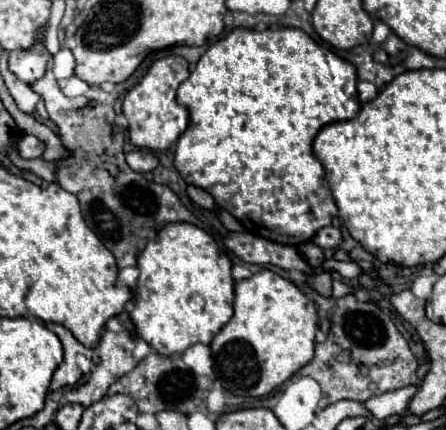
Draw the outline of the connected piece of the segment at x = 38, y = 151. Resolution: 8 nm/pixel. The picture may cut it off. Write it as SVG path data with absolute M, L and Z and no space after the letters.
M25 134L25 136L21 136L17 150L19 150L21 158L41 158L45 152L45 144L39 138Z

